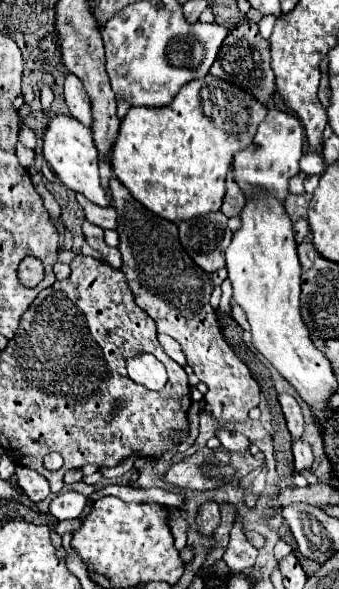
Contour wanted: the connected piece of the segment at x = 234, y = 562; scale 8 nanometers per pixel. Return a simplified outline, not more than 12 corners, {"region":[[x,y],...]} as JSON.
{"region":[[233,524],[223,562],[233,570],[255,564],[257,548]]}

